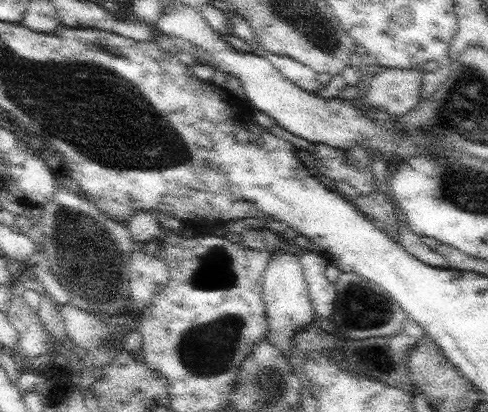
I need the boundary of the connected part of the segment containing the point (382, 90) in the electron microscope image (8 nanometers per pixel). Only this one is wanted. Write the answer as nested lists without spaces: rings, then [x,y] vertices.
[[[386,68],[366,78],[368,106],[388,110],[388,114],[404,116],[421,102],[422,73],[418,69]]]

